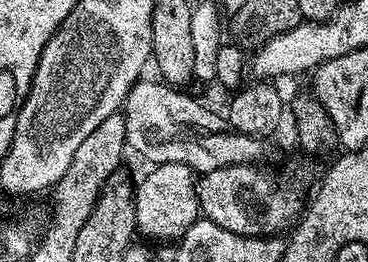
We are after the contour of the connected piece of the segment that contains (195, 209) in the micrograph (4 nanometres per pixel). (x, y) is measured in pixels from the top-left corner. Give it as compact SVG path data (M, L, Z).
M180 163L160 164L149 171L139 183L135 197L132 197L135 230L148 241L177 240L201 214L196 175L186 164Z

